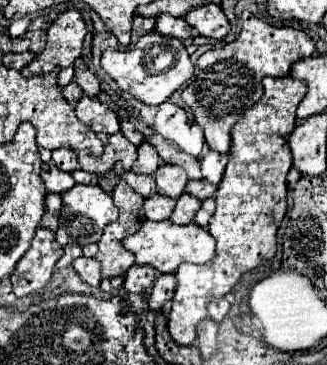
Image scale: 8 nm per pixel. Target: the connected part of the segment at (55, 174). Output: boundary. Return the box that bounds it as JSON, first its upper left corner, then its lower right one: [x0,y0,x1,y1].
[42,160,76,194]

